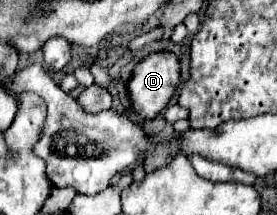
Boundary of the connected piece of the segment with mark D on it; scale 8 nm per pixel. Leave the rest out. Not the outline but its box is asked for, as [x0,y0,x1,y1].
[127,53,179,119]

